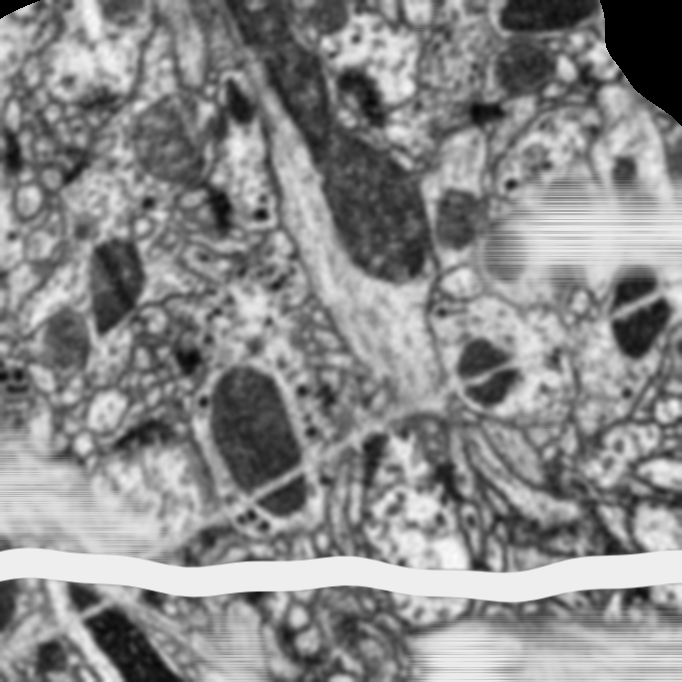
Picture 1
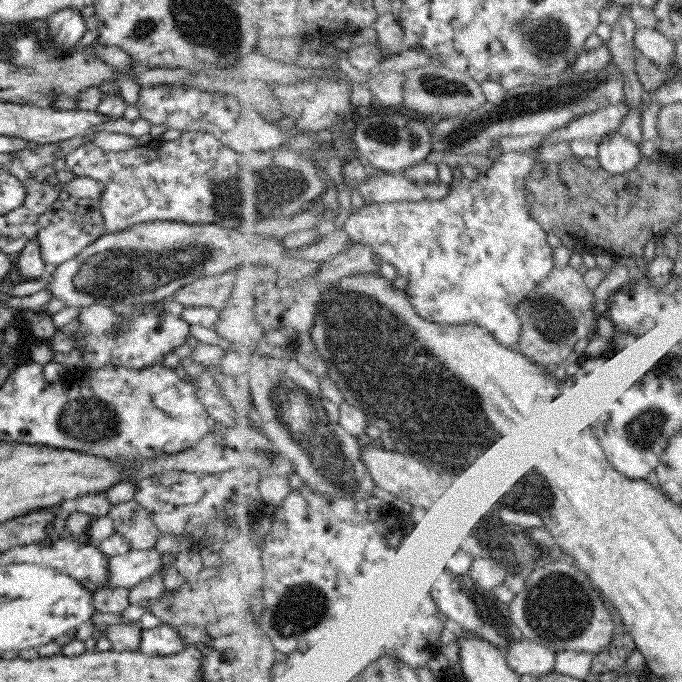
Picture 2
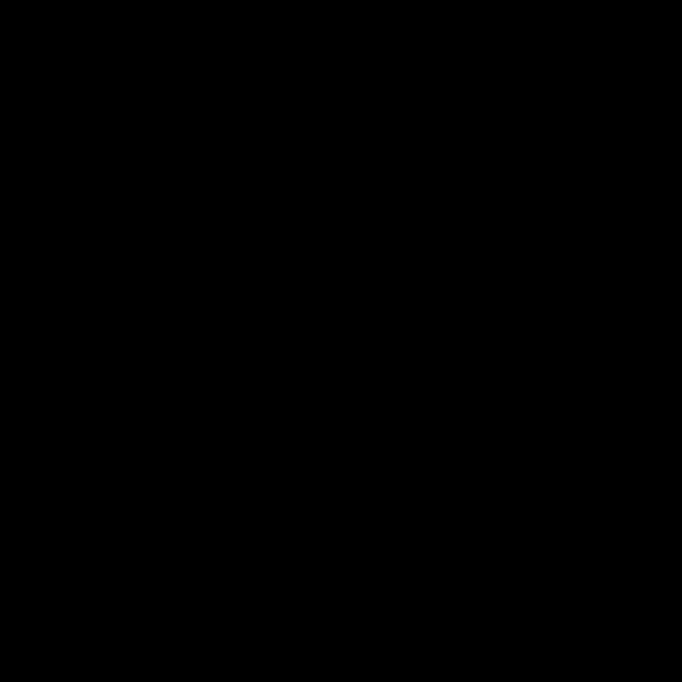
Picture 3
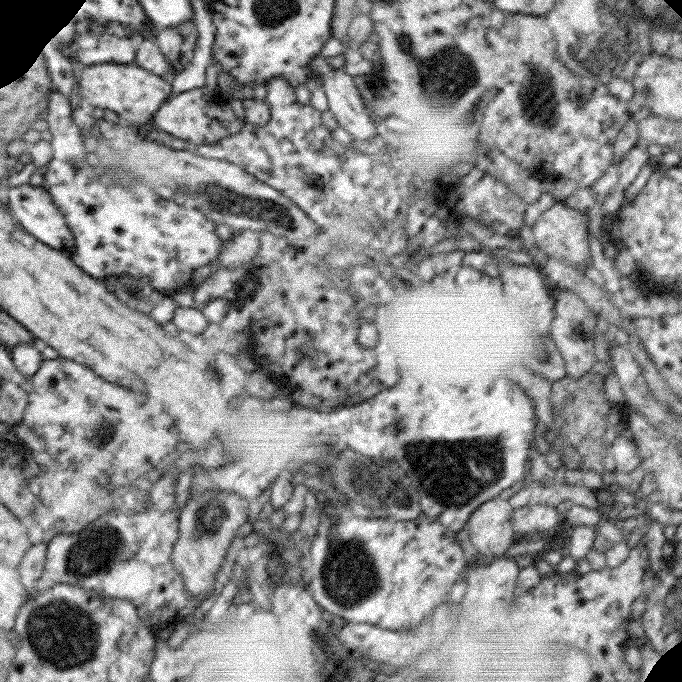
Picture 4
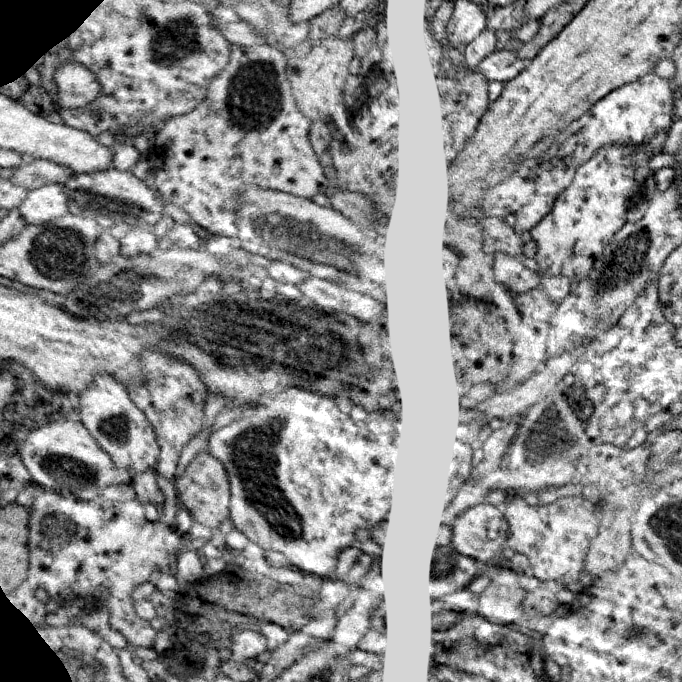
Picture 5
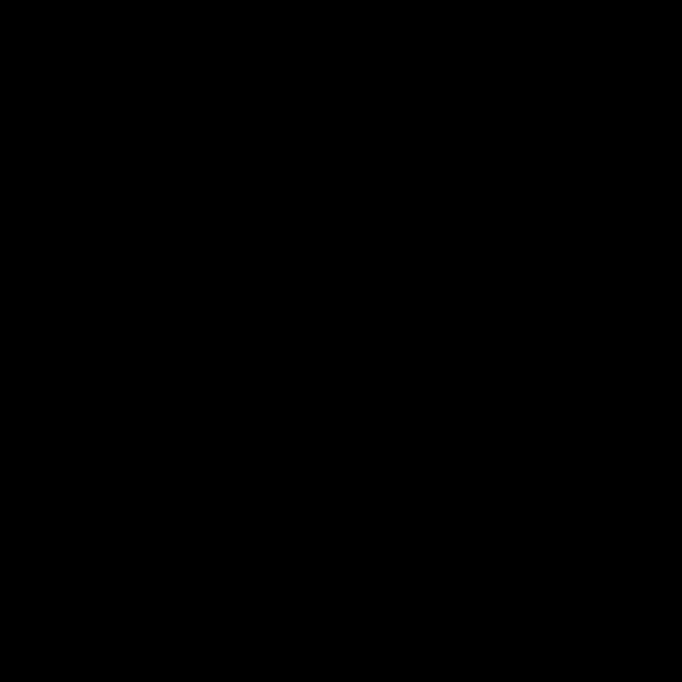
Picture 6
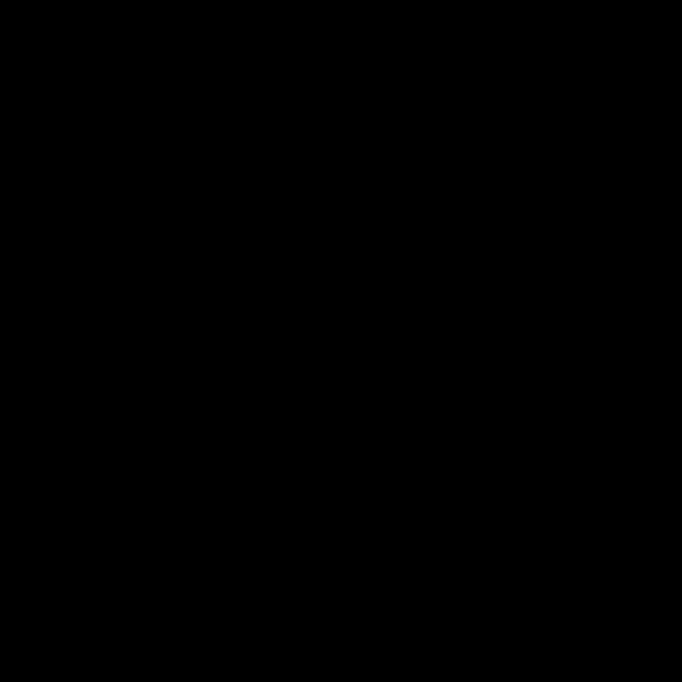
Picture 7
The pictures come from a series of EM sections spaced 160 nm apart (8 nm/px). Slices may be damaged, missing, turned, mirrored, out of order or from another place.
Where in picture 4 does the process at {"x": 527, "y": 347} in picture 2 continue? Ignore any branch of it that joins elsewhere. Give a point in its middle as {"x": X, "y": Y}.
{"x": 490, "y": 526}

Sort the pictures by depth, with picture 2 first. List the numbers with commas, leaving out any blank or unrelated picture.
2, 5, 4, 1

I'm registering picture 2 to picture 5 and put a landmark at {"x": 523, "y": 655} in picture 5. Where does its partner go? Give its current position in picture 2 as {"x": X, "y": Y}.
{"x": 422, "y": 23}

